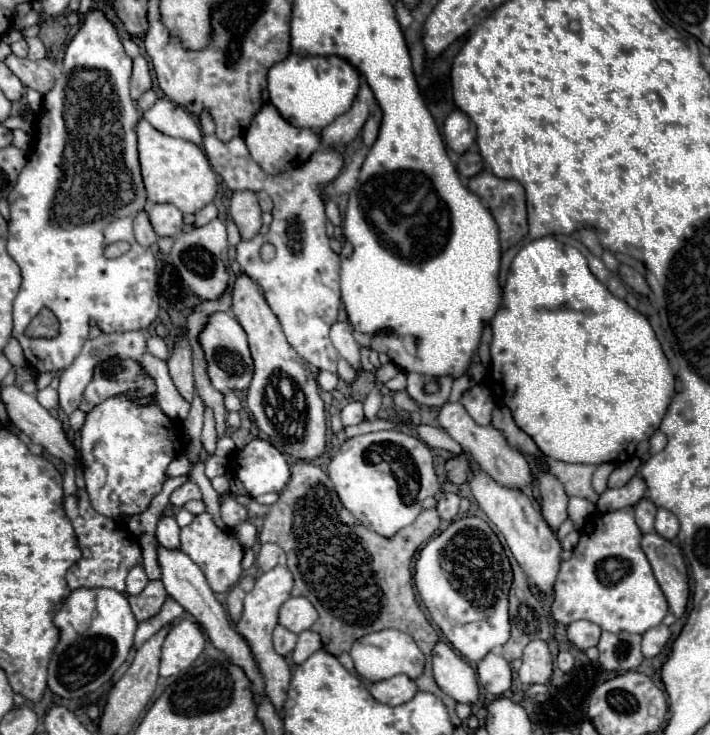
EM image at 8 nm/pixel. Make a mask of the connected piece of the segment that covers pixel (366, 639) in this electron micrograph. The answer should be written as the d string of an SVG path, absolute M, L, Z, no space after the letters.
M381 630L381 632L365 634L363 638L359 638L353 644L349 654L355 662L357 674L367 682L387 680L387 678L393 678L397 674L407 674L409 678L415 680L423 674L423 668L425 668L425 656L417 648L415 640L411 636L407 636L405 632L399 632L399 630Z

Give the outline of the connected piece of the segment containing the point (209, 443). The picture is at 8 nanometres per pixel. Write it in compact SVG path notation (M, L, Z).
M207 406L205 408L205 426L203 426L203 446L209 454L213 454L215 450L215 442L217 442L217 436L215 436L215 418L213 418L213 410Z

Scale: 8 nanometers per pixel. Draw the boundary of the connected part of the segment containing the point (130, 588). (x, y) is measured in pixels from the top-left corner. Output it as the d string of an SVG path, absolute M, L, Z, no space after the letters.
M135 566L129 576L127 576L127 596L135 596L135 594L141 594L141 590L147 586L147 576L145 576L145 570L143 566Z

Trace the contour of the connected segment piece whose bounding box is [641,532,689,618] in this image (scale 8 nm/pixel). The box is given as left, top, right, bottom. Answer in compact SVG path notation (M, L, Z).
M651 532L643 534L641 548L653 568L653 574L669 602L671 612L681 618L689 598L689 582L687 582L687 568L681 556L681 550L665 540L663 536Z

